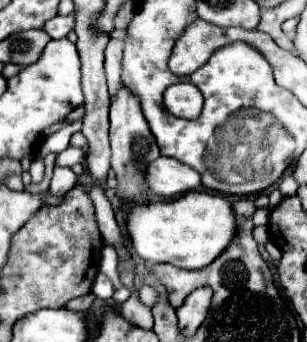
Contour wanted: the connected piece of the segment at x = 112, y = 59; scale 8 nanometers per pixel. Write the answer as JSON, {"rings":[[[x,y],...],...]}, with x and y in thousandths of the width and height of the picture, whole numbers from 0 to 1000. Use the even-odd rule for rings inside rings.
{"rings":[[[362,111],[342,146],[342,216],[355,246],[355,281],[368,287],[394,251],[394,117]]]}

